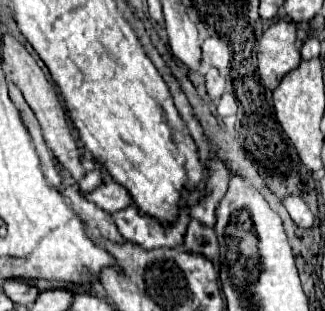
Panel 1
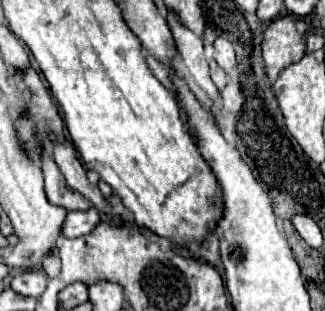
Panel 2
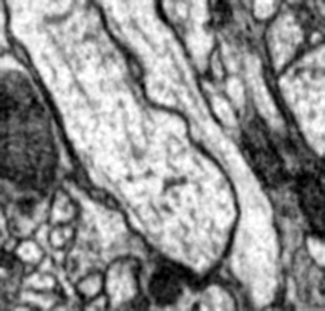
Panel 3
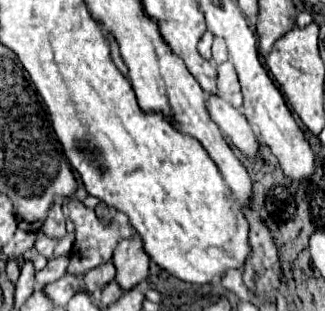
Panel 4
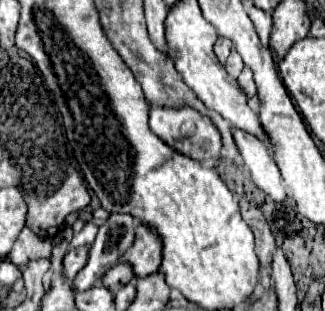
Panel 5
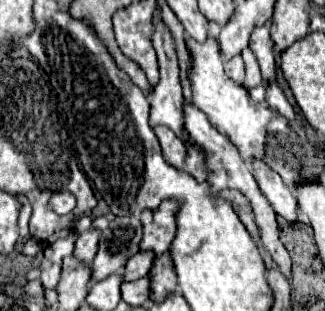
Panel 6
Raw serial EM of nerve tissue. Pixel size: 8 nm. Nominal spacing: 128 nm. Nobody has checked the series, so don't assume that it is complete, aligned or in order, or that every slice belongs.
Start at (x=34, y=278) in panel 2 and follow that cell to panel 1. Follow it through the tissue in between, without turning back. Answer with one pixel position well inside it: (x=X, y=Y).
(x=19, y=291)

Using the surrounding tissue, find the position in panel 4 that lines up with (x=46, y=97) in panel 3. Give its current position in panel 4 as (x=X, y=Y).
(x=35, y=94)

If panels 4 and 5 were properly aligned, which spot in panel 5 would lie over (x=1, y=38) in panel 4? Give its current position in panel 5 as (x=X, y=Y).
(x=14, y=40)

